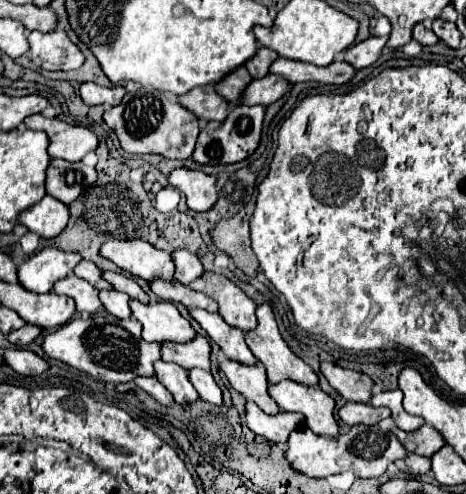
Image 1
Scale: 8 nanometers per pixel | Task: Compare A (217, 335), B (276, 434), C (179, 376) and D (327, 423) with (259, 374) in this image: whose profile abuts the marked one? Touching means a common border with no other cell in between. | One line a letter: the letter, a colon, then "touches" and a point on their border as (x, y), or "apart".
A: touches (242, 363)
B: touches (262, 409)
C: apart
D: touches (273, 399)

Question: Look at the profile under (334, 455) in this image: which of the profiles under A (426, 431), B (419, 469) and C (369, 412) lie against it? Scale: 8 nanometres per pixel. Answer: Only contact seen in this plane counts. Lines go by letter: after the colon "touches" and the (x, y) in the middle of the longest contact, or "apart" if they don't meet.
A: touches (400, 441)
B: touches (402, 458)
C: touches (364, 425)

